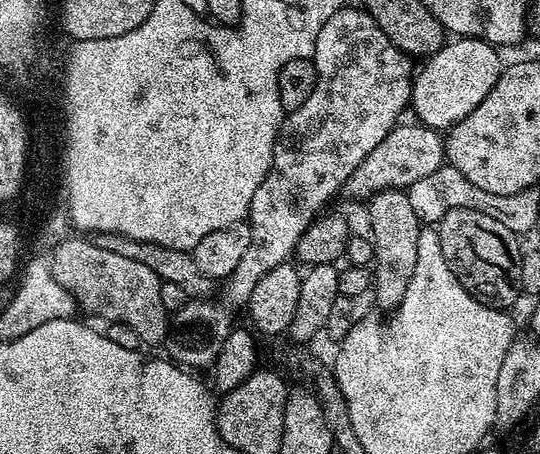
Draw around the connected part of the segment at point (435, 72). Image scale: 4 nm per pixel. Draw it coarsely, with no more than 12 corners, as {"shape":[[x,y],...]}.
{"shape":[[445,40],[415,70],[415,120],[447,131],[498,83],[497,46]]}

